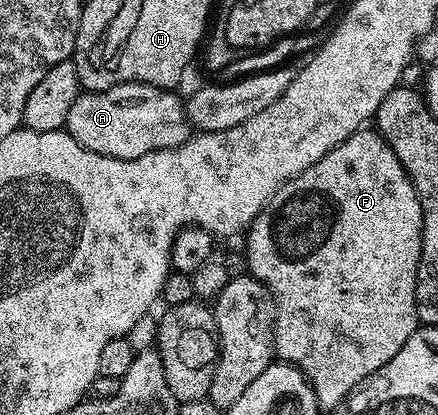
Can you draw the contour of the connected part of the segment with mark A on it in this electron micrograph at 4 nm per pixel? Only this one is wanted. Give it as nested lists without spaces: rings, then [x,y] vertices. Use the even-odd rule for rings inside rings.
[[[116,84],[105,92],[82,91],[71,102],[71,110],[67,113],[64,131],[79,142],[87,150],[95,150],[95,154],[107,154],[111,158],[139,158],[143,154],[151,154],[155,150],[178,148],[191,135],[191,125],[182,97],[168,88],[156,88],[150,84]]]

